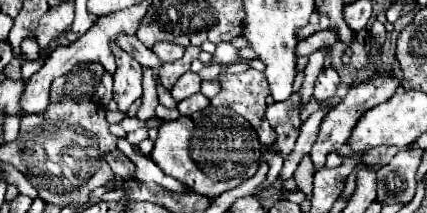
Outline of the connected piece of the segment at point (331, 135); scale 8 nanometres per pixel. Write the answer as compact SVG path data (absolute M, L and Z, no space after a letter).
M376 75L374 79L366 81L366 83L358 83L354 85L348 95L342 99L342 103L338 107L334 107L320 123L320 131L318 131L318 139L314 143L314 147L310 149L310 159L314 163L314 171L320 171L326 163L326 155L332 151L340 151L340 147L346 143L346 139L350 137L350 131L354 129L354 123L358 123L358 119L370 109L376 107L378 103L384 103L386 99L390 99L394 95L394 91L398 89L400 81L394 75Z

